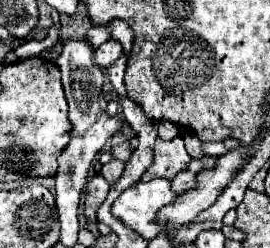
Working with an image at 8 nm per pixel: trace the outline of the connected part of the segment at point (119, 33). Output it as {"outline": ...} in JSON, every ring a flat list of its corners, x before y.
{"outline":[[112,19,112,21,108,21,104,27,110,31,112,39,120,41,122,47,124,47,124,51,130,53,130,47,132,47,132,29,128,27,128,23,124,23,124,21,120,21,120,19]]}

